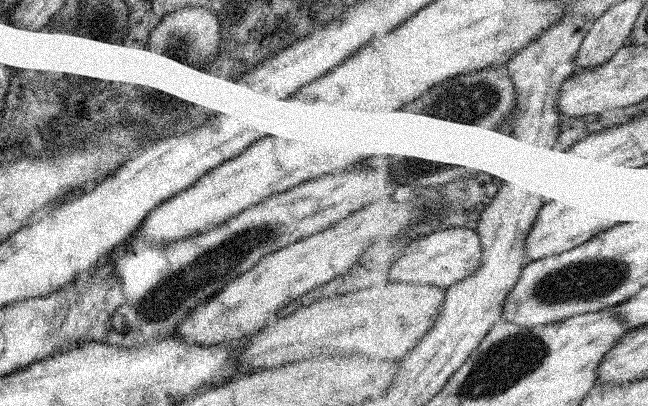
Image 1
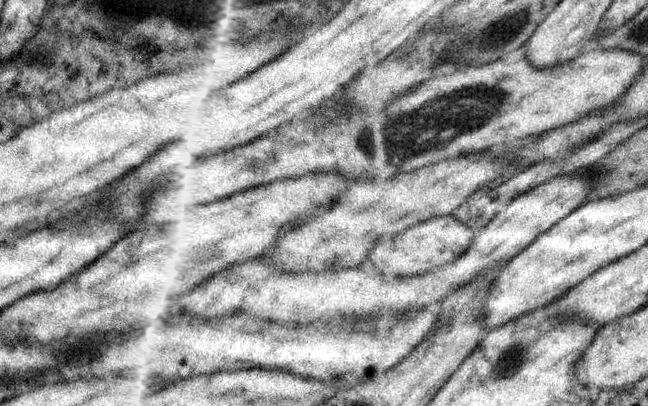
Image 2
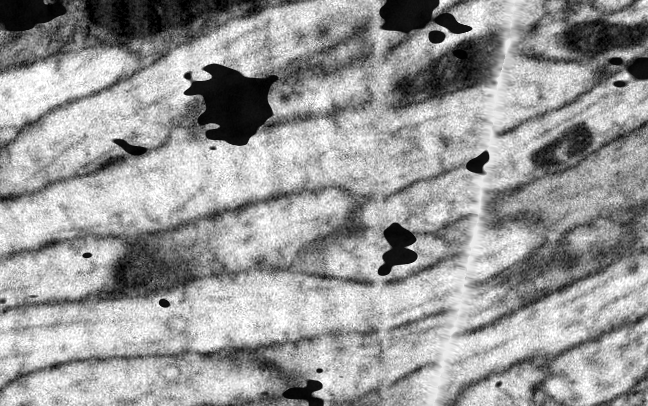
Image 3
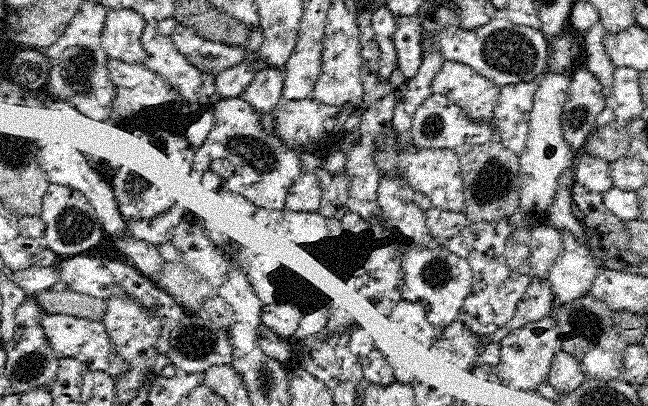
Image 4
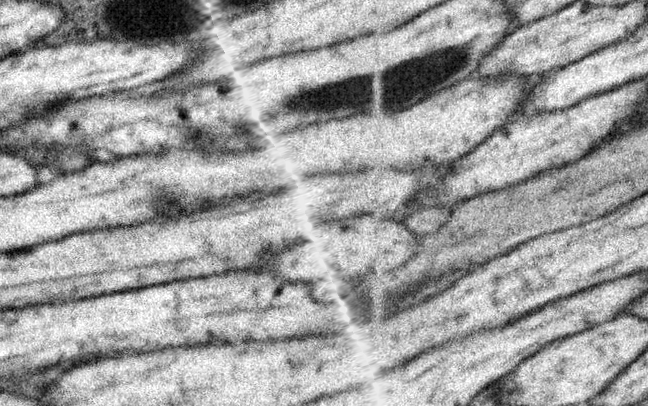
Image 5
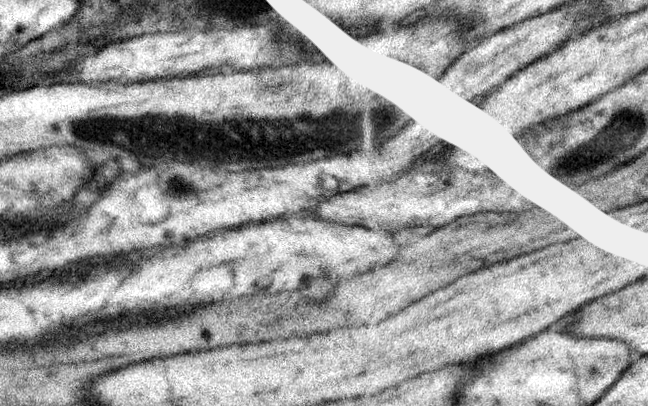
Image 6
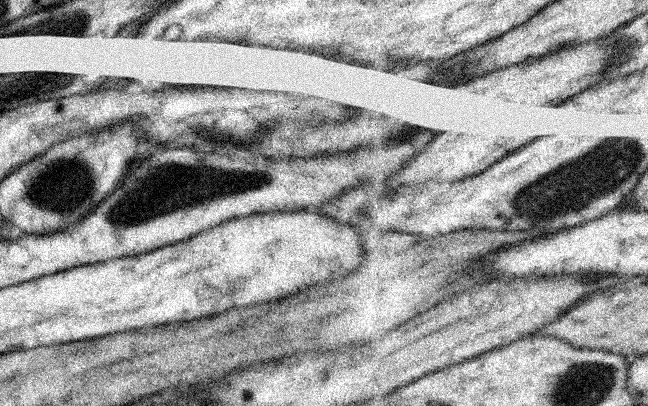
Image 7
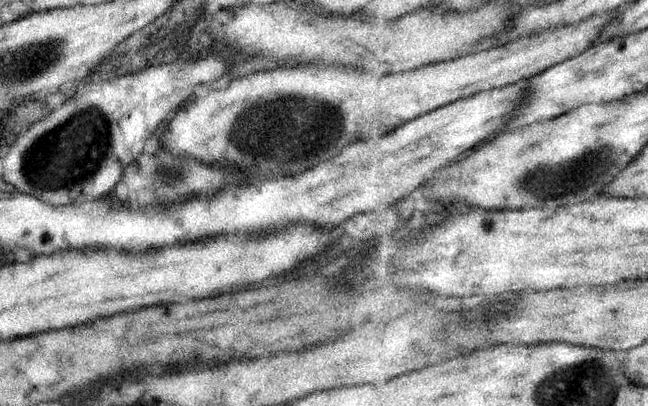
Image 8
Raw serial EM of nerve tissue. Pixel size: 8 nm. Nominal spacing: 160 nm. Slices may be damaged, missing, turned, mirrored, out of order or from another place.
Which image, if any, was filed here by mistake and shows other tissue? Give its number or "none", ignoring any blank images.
4

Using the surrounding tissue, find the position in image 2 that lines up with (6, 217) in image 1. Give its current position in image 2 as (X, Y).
(3, 221)

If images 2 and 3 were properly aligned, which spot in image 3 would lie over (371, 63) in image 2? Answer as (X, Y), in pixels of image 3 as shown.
(378, 70)

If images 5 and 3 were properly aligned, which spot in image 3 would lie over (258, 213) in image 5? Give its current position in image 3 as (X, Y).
(254, 212)

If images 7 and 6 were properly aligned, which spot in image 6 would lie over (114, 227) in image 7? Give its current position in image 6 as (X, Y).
(107, 220)

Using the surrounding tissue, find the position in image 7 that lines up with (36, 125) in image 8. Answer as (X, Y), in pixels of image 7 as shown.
(30, 139)

